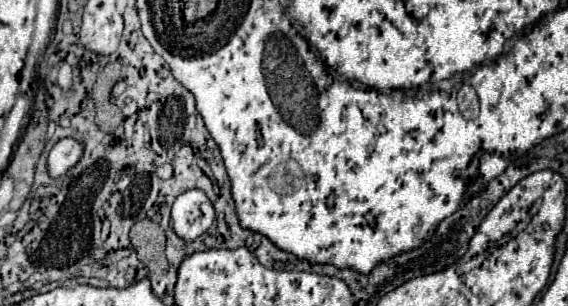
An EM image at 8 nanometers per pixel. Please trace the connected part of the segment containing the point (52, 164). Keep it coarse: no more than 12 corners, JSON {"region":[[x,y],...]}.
{"region":[[62,138],[48,154],[52,178],[64,176],[84,156],[84,144]]}

